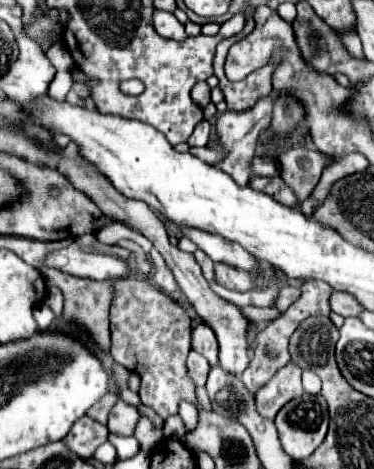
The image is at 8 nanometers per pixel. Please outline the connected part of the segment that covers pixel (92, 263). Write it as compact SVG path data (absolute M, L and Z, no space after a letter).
M89 234L76 237L74 243L65 249L51 252L44 265L69 275L79 275L95 281L127 277L129 265L123 259L92 251L91 245L95 240L96 236Z

